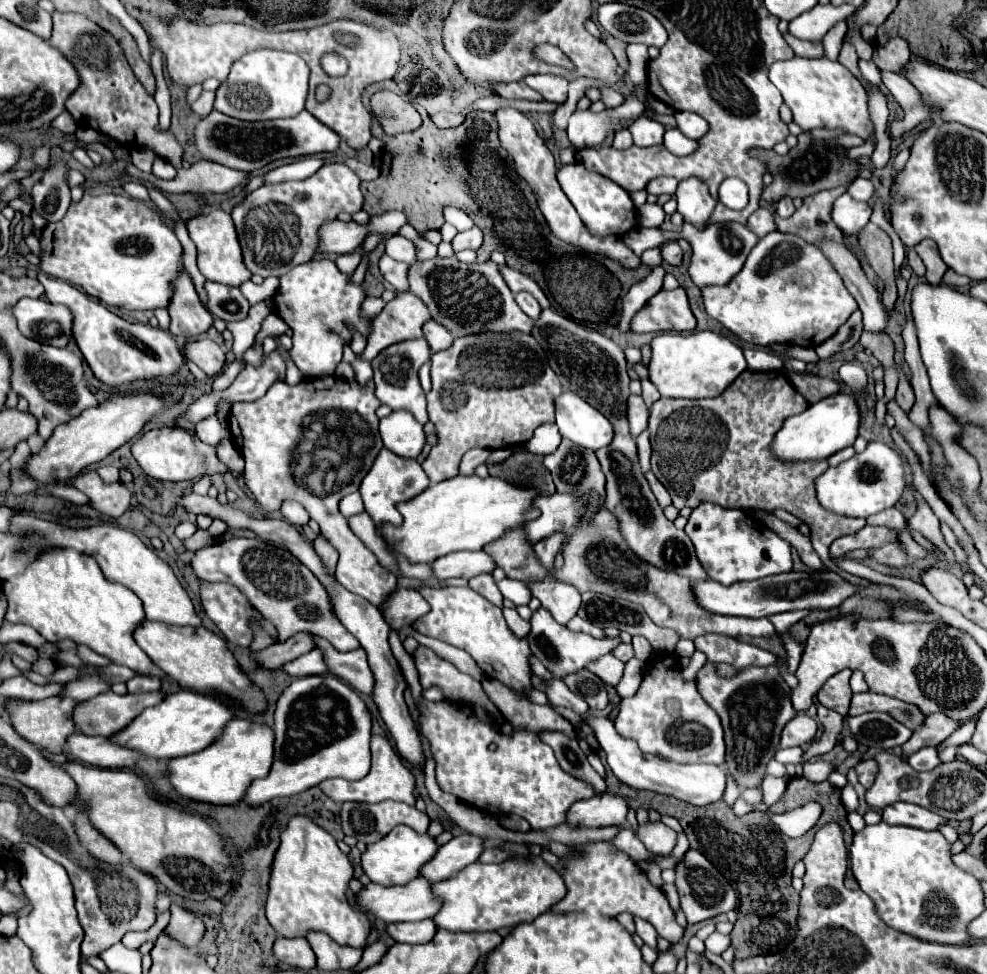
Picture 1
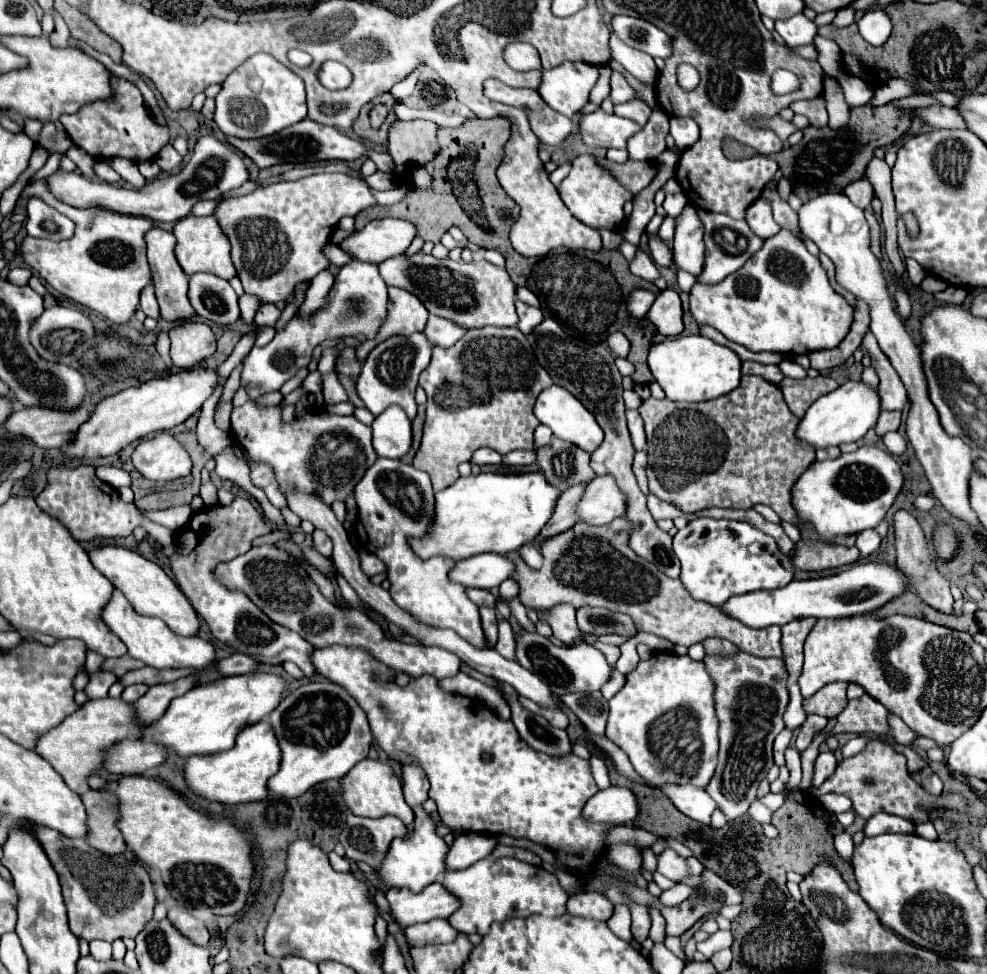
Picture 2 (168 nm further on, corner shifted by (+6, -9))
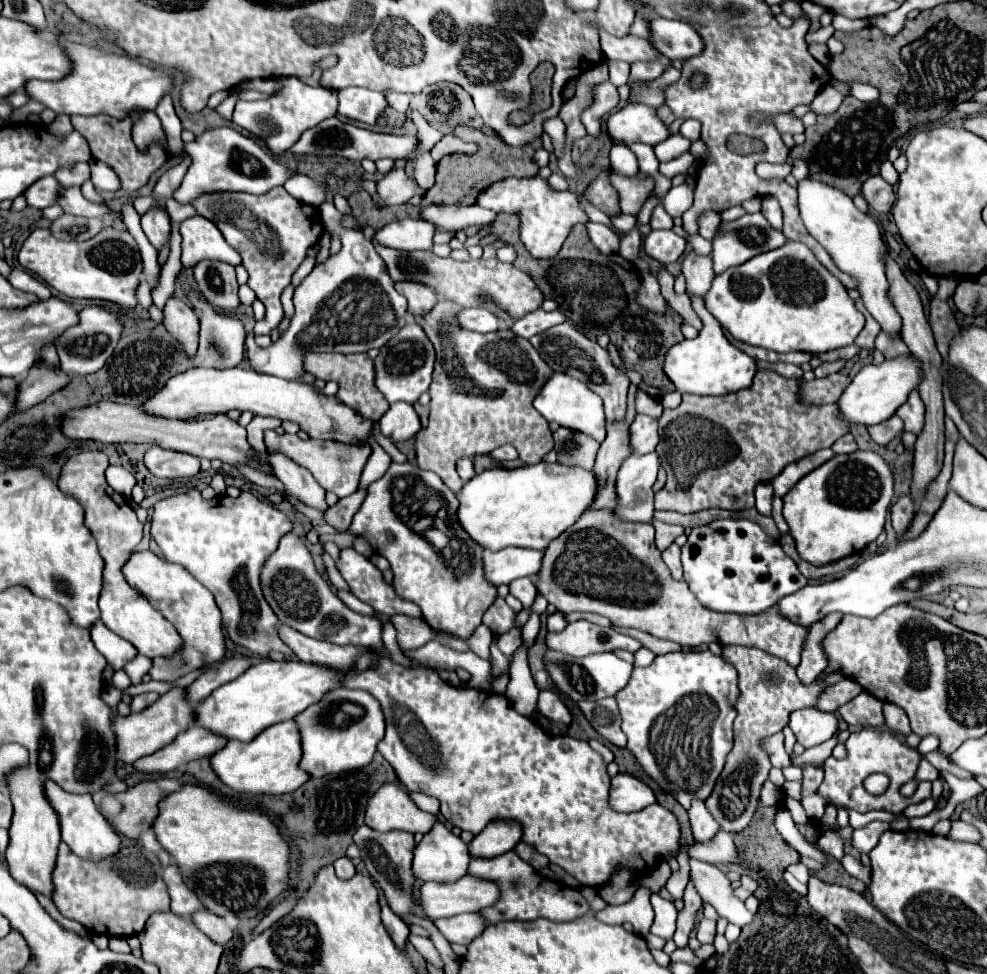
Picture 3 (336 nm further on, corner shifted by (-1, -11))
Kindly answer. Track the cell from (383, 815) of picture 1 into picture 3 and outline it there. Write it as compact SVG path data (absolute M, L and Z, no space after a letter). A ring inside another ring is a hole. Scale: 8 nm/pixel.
M360 825L354 833L354 843L360 849L360 857L366 863L368 873L372 879L384 889L384 895L388 899L388 905L396 915L410 913L412 905L416 903L416 891L412 889L414 885L414 875L412 875L412 849L414 849L414 835L408 831L372 831L368 825Z

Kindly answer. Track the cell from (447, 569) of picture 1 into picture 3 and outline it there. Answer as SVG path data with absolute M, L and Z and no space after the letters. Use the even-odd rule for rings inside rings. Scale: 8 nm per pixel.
M504 547L500 551L484 551L484 577L492 585L508 585L514 579L530 577L540 571L542 551Z

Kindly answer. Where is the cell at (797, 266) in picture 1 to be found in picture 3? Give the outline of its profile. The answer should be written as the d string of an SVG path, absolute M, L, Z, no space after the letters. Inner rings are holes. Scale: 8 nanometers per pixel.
M786 241L784 247L766 251L762 255L752 257L744 265L724 271L714 279L712 289L708 291L704 301L706 309L716 317L716 321L724 329L730 331L734 339L778 353L788 351L824 353L848 347L864 329L864 315L854 307L854 301L848 297L842 283L800 241Z

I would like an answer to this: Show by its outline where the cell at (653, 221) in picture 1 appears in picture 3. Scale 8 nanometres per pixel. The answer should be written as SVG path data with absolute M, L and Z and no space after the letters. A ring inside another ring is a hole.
M676 133L676 135L668 137L664 143L658 143L658 145L654 147L654 153L656 153L658 161L664 163L664 161L676 159L680 153L684 153L684 151L688 151L688 149L690 149L690 141L688 141L686 137L682 137L680 133Z

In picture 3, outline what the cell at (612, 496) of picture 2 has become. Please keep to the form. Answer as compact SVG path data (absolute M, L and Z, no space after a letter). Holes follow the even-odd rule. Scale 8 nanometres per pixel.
M632 453L620 465L616 479L616 507L612 513L620 521L652 521L654 491L652 485L658 473L658 455Z

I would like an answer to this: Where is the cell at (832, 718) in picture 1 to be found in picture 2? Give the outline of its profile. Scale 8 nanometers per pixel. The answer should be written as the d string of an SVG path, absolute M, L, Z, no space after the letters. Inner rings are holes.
M807 715L807 719L803 721L803 725L799 727L799 733L797 733L797 739L795 739L795 745L797 745L797 751L803 751L809 747L813 735L817 731L823 731L823 727L827 725L827 719L821 717L821 715Z

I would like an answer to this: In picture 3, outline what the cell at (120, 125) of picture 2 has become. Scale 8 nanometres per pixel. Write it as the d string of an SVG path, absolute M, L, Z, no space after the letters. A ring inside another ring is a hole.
M136 109L128 119L112 119L108 115L94 115L94 117L70 117L74 129L88 141L90 149L92 149L92 157L106 163L108 167L112 167L116 171L116 175L122 181L122 189L124 191L136 191L140 187L144 187L150 179L150 175L160 169L168 155L164 151L164 147L160 143L150 143L146 151L140 151L138 147L134 147L132 141L132 123L136 123L136 119L140 119L140 115L144 113L144 109Z

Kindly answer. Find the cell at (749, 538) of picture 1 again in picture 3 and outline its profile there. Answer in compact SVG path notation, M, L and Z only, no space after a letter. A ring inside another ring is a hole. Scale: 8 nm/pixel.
M718 519L702 527L694 527L688 535L686 545L682 547L682 565L684 565L684 581L688 583L690 591L696 599L712 609L712 611L726 611L726 613L760 613L784 595L796 593L808 581L800 575L796 563L782 551L780 543L766 535L756 523L748 519Z

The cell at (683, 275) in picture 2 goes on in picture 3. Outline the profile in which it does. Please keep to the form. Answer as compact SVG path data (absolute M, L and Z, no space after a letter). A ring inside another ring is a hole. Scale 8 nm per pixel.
M690 293L687 295L691 300L693 309L704 323L704 329L699 332L696 339L686 339L686 341L676 343L674 347L670 347L666 351L664 373L676 385L676 391L704 397L704 395L728 395L728 393L750 387L752 377L756 373L754 359L750 355L746 355L744 351L736 349L724 337L720 323L710 315L702 298Z

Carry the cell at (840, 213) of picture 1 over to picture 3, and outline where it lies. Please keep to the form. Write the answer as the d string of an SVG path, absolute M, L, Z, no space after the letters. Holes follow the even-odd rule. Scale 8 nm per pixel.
M804 179L798 183L798 203L808 233L828 251L828 255L840 267L840 271L856 279L856 291L860 293L860 299L864 301L868 313L880 323L882 331L900 337L902 319L892 303L892 297L888 295L886 279L888 245L882 239L876 219L868 213L858 211L852 199L842 191L824 183L816 183L812 179Z

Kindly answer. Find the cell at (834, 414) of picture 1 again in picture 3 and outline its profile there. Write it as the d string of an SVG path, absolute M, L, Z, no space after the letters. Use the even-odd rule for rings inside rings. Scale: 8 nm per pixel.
M896 357L890 361L882 361L880 365L866 365L852 383L844 389L844 395L836 401L840 419L850 425L876 425L890 419L896 409L906 401L908 393L916 389L920 383L920 367L914 357Z

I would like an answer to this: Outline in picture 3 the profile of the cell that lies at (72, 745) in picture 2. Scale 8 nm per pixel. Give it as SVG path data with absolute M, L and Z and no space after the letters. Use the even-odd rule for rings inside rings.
M172 689L166 695L160 695L156 703L148 705L146 711L130 713L126 717L116 715L112 719L112 731L116 733L116 757L118 761L130 765L144 755L152 755L154 751L166 747L176 739L180 731L186 731L192 725L192 707L186 703L182 689Z

